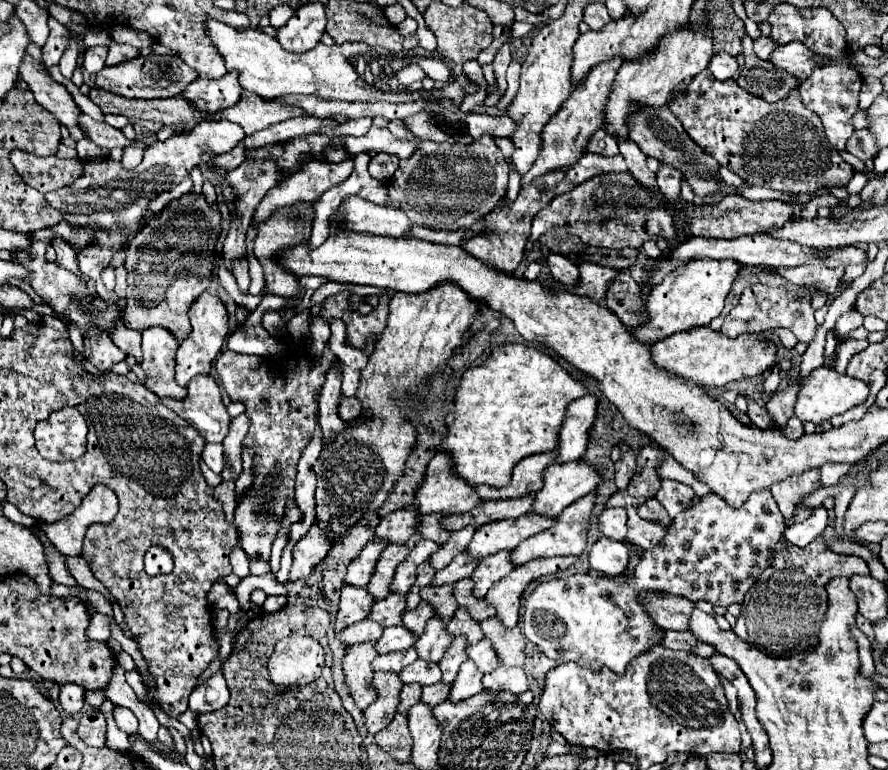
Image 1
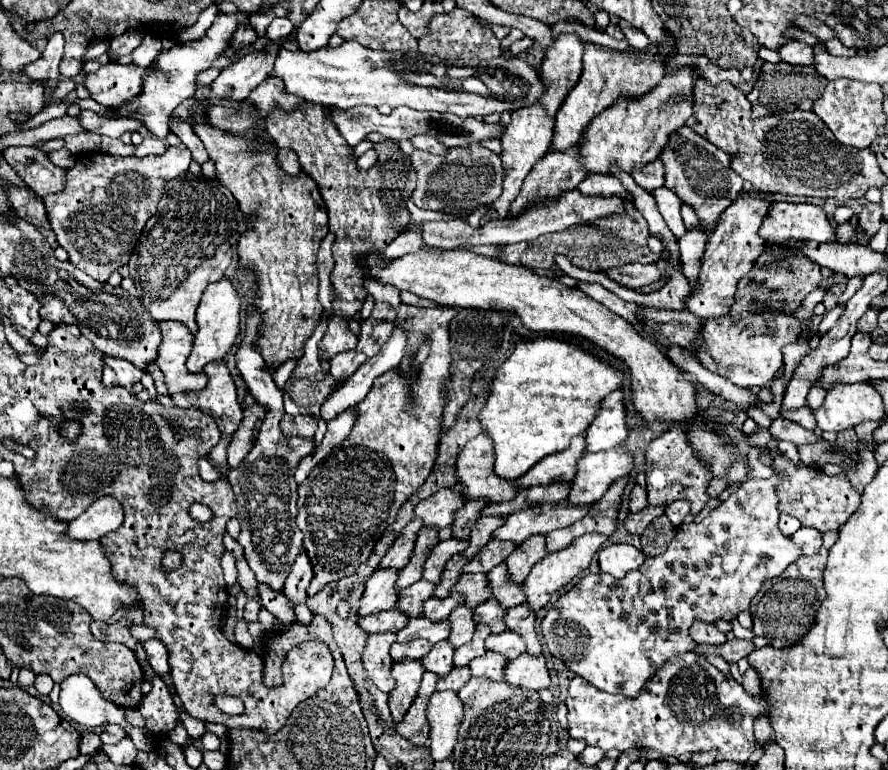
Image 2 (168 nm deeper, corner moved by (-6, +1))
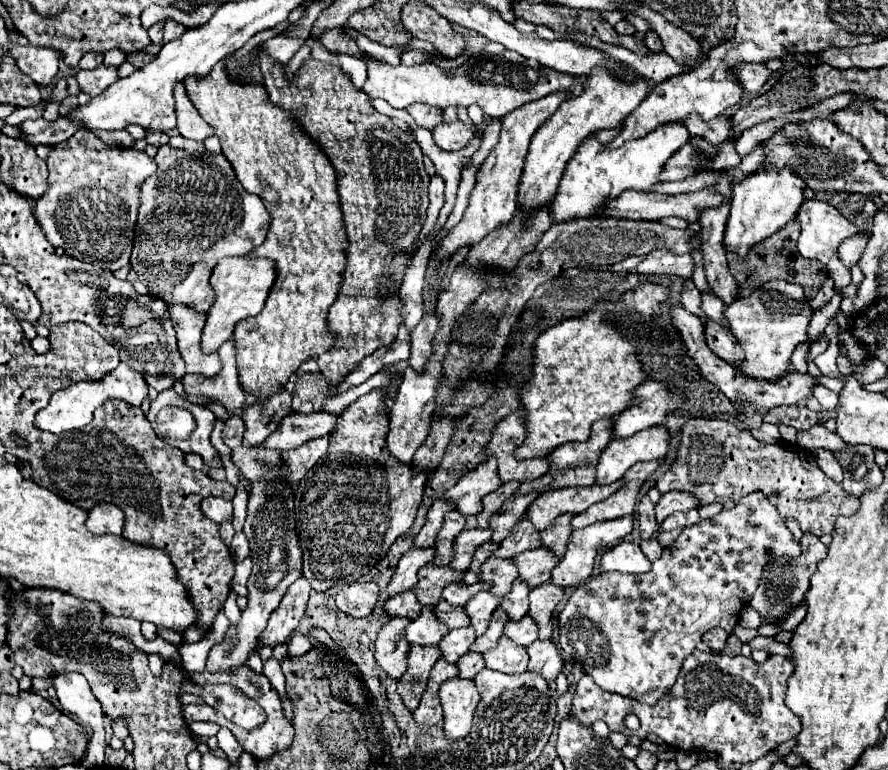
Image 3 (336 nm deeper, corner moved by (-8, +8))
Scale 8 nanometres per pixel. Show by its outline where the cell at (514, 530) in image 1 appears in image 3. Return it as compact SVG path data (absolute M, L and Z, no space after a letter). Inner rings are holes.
M618 480L608 486L588 486L588 488L560 488L560 490L548 490L534 500L530 506L530 512L526 512L526 518L538 528L546 530L558 516L562 514L580 514L588 510L592 504L606 500L610 494L614 494L618 488L622 488L624 480Z

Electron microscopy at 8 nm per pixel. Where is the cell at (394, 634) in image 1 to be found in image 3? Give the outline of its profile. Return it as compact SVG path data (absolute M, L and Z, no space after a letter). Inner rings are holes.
M440 600L436 606L436 616L450 628L464 628L470 624L470 618L464 610L464 606L454 606L454 604L446 604L446 600Z

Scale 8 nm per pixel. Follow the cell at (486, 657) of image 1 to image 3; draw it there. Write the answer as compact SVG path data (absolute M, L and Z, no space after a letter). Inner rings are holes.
M524 616L522 620L510 620L504 628L504 634L510 636L516 644L530 646L538 638L538 626L532 620L532 616Z

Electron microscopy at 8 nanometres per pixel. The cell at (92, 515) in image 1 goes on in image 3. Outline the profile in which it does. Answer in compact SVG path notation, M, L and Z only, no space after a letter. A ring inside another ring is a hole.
M98 504L88 512L86 528L92 534L120 534L124 526L124 512L114 504Z

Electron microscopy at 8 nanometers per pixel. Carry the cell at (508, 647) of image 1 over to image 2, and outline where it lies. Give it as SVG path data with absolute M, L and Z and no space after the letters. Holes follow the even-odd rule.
M518 605L518 607L508 609L508 613L504 615L504 621L506 621L506 627L510 631L516 631L524 639L526 653L528 655L534 655L534 657L540 657L542 655L540 639L538 639L536 631L534 631L536 615L532 611L528 611L526 605Z

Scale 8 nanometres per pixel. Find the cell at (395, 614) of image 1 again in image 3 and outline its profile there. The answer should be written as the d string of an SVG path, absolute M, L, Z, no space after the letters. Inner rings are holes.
M428 564L418 574L420 574L420 580L416 584L416 596L424 606L426 604L438 604L442 590L448 584L464 578L464 572L458 572L450 566L436 566L436 564Z

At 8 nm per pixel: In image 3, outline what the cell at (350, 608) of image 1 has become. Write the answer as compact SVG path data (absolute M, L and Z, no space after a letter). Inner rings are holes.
M412 548L412 550L408 550L396 566L394 578L388 586L388 594L394 596L398 592L412 590L418 582L418 570L422 566L426 566L430 560L434 560L434 556L436 556L436 548Z

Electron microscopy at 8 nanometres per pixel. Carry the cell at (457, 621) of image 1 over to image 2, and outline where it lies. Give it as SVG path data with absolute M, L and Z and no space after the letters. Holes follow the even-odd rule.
M488 599L488 601L480 603L474 609L474 619L476 619L476 623L482 621L484 625L488 625L492 635L498 635L498 633L506 631L506 627L504 627L504 611L500 611L500 605L496 603L496 599Z

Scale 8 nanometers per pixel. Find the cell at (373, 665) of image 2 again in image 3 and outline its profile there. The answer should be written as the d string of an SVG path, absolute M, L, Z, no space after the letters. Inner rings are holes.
M390 618L376 638L376 660L386 670L386 674L394 676L396 680L408 668L408 652L410 644L404 636L406 626L410 624L408 618Z

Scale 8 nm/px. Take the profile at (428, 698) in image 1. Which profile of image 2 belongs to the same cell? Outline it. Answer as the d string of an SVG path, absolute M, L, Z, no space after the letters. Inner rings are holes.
M468 667L454 669L454 671L450 671L448 677L438 679L436 689L440 689L440 691L444 691L444 689L446 689L446 691L460 691L468 679L470 679L470 671L468 671Z

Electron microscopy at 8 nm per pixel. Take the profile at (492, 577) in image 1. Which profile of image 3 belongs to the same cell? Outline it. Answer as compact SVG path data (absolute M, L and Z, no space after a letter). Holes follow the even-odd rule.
M562 514L558 520L554 520L554 524L550 524L550 528L540 532L542 534L542 546L550 548L556 556L562 556L566 552L568 538L572 534L572 526L570 526L572 518L574 518L574 514Z

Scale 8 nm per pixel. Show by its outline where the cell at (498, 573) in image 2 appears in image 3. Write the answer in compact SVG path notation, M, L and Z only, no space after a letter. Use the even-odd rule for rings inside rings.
M538 548L538 550L522 552L522 556L518 556L516 562L520 568L520 578L526 580L532 588L536 588L552 578L550 572L560 562L560 558L554 556L548 548Z

